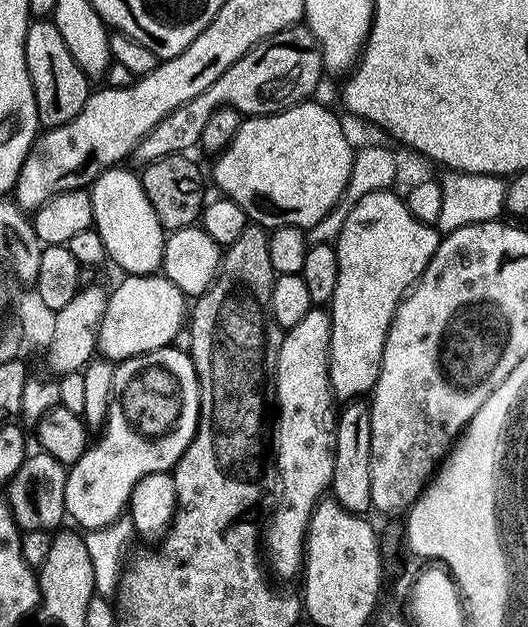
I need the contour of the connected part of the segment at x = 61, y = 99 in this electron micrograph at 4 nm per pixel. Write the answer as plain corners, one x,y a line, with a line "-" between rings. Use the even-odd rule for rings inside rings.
48,18
33,19
26,30
24,49
26,70
30,74
41,125
50,129
70,122
70,118
74,118
74,114
78,114
78,110
86,106
90,95
90,78
81,70
78,62
74,62
66,41
62,39
62,34
58,34
58,26

